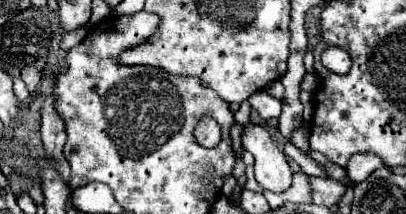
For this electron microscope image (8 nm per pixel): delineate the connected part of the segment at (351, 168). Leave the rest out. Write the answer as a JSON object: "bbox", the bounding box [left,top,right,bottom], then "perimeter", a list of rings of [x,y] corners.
{"bbox":[346,152,384,184],"perimeter":[[[364,152],[364,154],[354,154],[350,158],[346,172],[348,172],[348,178],[358,184],[358,182],[364,182],[374,170],[378,170],[382,166],[384,166],[384,162],[376,154]]]}

